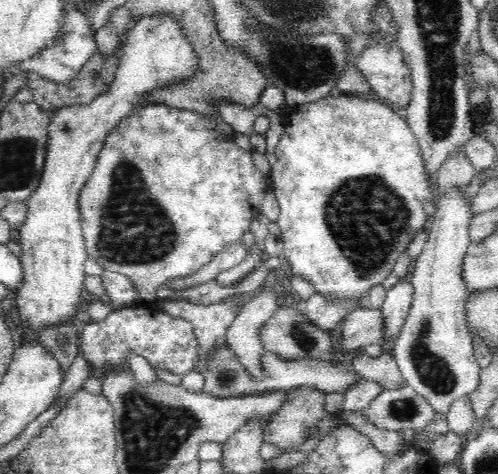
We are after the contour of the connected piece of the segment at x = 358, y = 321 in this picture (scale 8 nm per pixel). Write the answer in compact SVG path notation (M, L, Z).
M360 308L343 321L342 351L358 353L370 344L383 343L386 334L387 323L381 309Z

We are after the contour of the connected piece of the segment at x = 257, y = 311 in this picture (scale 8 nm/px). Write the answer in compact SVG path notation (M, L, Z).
M263 284L262 290L258 290L240 310L225 335L225 339L252 377L260 378L263 373L259 366L259 354L264 347L258 339L258 332L264 326L263 322L276 312L276 299L276 292Z

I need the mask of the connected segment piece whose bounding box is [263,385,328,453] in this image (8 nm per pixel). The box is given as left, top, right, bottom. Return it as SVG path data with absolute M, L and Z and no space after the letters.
M308 385L287 390L285 395L284 404L263 429L263 437L278 450L292 453L306 441L305 430L326 414L328 394Z

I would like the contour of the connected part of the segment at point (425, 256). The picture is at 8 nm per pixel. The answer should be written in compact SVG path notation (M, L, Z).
M454 190L444 196L438 211L430 219L428 240L409 273L414 288L412 306L398 338L388 349L405 382L424 396L441 416L434 424L416 433L412 444L422 451L430 450L432 438L449 431L445 419L450 404L456 398L470 395L478 386L481 367L474 357L473 332L466 321L470 292L463 270L464 256L471 243L468 234L471 218L465 190Z

